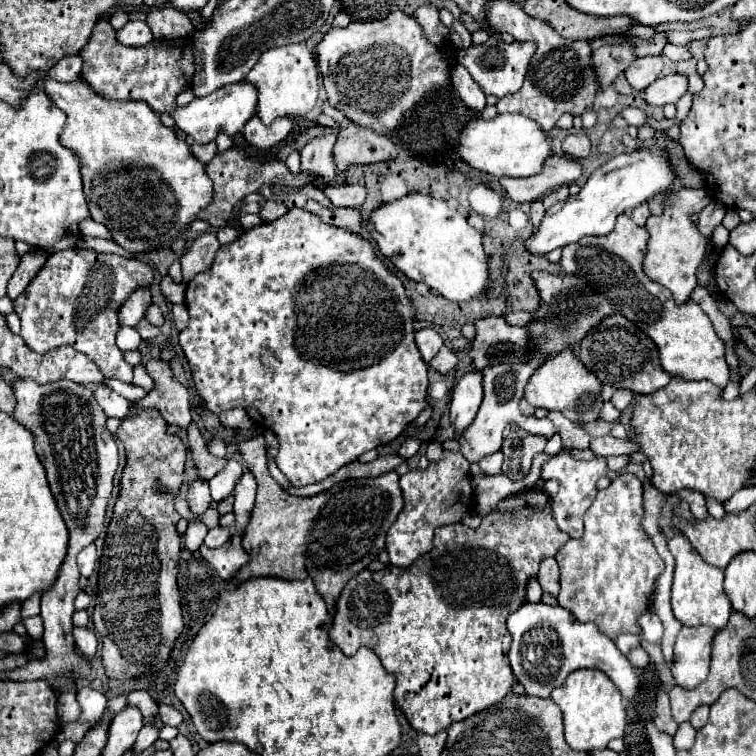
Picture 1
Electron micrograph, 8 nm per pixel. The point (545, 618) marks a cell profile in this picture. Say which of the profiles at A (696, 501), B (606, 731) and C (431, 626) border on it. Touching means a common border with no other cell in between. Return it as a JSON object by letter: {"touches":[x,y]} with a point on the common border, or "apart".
{"A":"apart","B":{"touches":[597,670]},"C":{"touches":[511,640]}}

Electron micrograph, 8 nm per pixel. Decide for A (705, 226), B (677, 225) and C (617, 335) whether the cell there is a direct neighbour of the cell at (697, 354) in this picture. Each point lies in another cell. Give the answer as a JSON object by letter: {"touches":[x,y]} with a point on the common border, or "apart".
{"A":"apart","B":{"touches":[652,278]},"C":{"touches":[650,339]}}

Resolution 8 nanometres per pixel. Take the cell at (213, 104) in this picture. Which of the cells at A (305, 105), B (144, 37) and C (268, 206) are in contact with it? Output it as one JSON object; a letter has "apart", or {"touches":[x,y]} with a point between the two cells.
{"A":{"touches":[256,91]},"B":"apart","C":"apart"}

